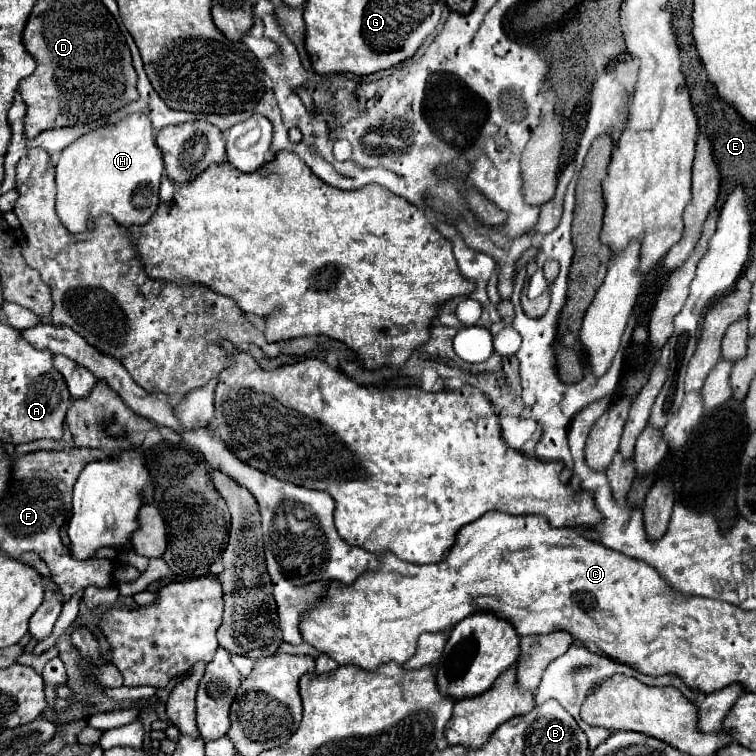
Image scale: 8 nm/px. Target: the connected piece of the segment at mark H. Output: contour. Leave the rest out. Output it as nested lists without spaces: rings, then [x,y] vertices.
[[[131,114],[125,120],[89,132],[67,146],[57,162],[57,214],[69,232],[85,232],[101,214],[111,214],[121,226],[143,226],[159,206],[163,154],[153,140],[151,120]]]

